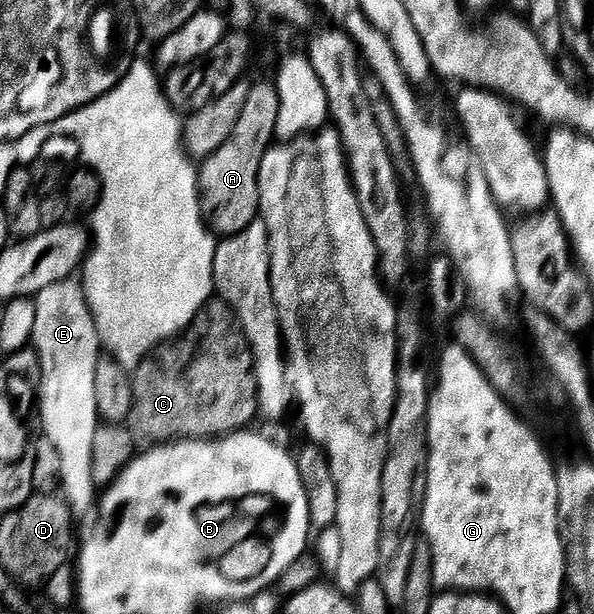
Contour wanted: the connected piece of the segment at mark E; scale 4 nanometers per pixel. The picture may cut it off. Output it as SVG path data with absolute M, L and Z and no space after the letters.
M67 280L48 284L33 299L36 310L36 322L32 339L33 349L39 358L38 410L42 413L42 430L45 441L56 444L56 452L60 452L60 483L61 493L64 495L71 511L75 515L86 514L95 509L96 487L92 480L92 450L93 440L100 427L100 419L96 404L96 368L98 359L104 347L98 337L98 326L94 322L94 314L90 310L90 302L86 298L86 291L81 281Z

